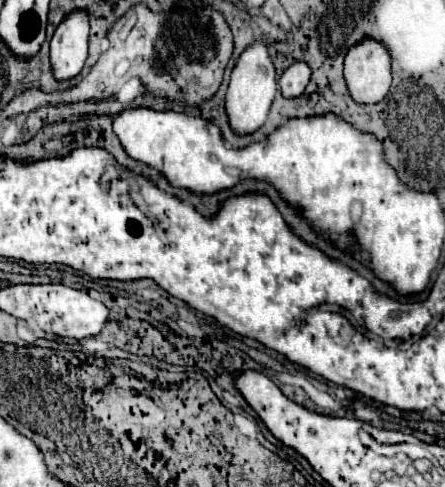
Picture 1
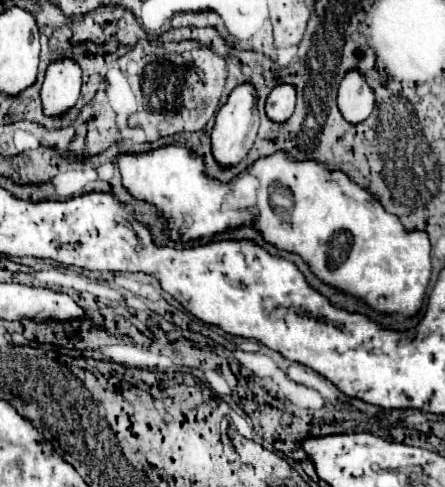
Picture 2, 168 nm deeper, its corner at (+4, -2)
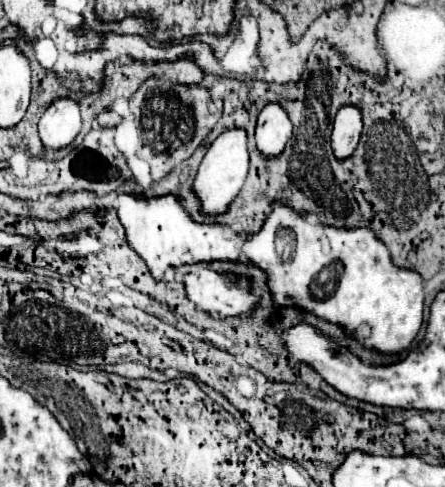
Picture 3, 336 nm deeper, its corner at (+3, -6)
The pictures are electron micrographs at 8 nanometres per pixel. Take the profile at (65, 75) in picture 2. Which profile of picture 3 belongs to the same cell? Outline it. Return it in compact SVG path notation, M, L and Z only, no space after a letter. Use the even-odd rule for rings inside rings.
M57 97L39 119L39 137L45 147L59 149L69 145L81 131L79 105L71 97Z

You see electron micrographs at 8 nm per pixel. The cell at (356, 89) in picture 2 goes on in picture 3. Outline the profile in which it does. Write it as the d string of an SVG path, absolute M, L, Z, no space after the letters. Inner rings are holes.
M357 105L341 107L337 111L335 127L331 135L333 151L339 159L345 159L355 151L361 131L363 131L363 111Z

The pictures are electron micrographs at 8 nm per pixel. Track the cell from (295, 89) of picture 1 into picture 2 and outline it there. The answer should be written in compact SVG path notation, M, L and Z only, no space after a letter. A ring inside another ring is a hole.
M278 85L272 89L272 93L266 99L266 115L274 123L284 123L292 117L294 113L294 101L296 101L296 91L292 85Z

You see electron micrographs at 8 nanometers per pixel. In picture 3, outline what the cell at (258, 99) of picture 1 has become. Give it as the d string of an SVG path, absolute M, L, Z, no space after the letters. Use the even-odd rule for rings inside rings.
M233 127L223 131L207 149L199 173L195 177L195 191L203 203L203 211L209 215L217 215L227 211L229 203L237 197L239 189L245 183L247 177L247 167L249 167L249 139L247 131L243 127Z

